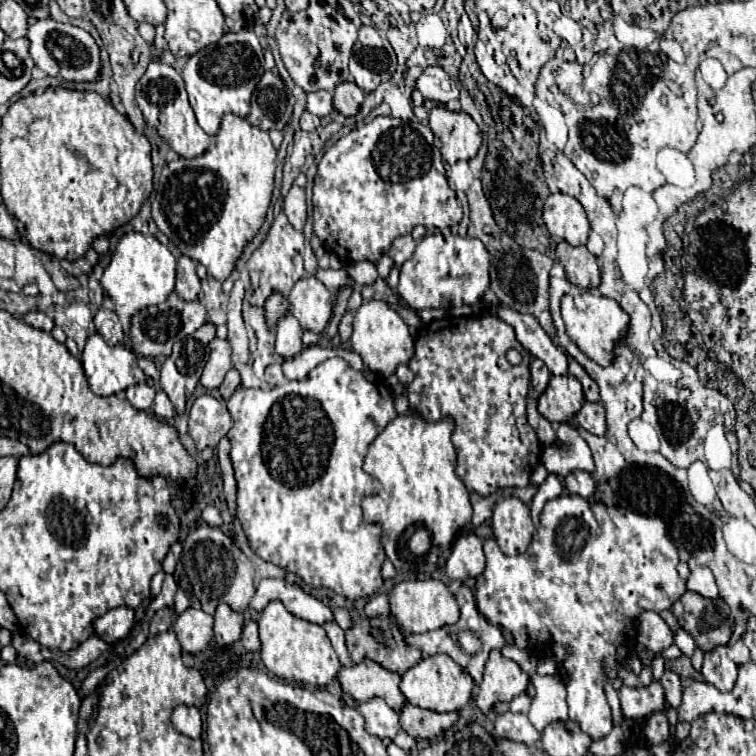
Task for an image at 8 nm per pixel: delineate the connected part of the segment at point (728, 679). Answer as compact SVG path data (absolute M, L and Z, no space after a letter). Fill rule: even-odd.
M720 645L704 655L702 675L710 685L720 691L730 691L736 685L738 665L728 657L728 647Z

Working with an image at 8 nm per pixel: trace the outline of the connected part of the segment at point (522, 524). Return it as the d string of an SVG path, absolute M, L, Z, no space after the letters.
M506 497L494 507L494 537L504 555L524 553L532 541L534 525L530 509L516 497Z

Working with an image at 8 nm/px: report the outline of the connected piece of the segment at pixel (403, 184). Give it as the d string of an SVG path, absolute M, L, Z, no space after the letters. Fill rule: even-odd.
M376 117L374 121L366 123L364 127L360 129L354 129L350 131L348 135L344 135L340 141L336 141L322 157L320 165L318 165L318 173L316 173L316 179L314 179L314 197L312 197L312 203L314 203L314 233L318 235L318 239L324 243L324 247L328 251L332 251L338 259L342 259L344 265L348 263L354 263L354 261L362 261L362 259L370 259L374 263L378 263L378 259L388 251L390 243L400 237L400 235L408 235L412 233L412 229L416 225L426 225L426 227L436 227L436 229L444 229L444 227L452 227L456 225L460 219L462 219L462 205L460 201L456 199L456 193L448 187L448 181L446 181L446 173L444 173L444 165L442 165L442 157L440 157L440 151L436 149L434 145L434 135L430 131L430 127L422 125L418 121L418 125L412 125L410 121L400 121L396 117Z

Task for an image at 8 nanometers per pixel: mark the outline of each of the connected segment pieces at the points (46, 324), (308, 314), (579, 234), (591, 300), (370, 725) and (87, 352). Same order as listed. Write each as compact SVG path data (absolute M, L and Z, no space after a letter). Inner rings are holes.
M40 311L26 313L22 319L24 319L24 323L26 323L26 325L36 327L36 329L42 329L42 331L46 331L46 333L50 333L50 331L54 329L54 321L52 321L48 315L40 313Z
M314 275L298 279L288 297L290 297L290 313L300 321L302 329L308 329L314 333L322 333L326 329L332 315L332 293Z
M552 193L544 201L544 223L552 237L568 241L570 245L584 245L588 241L590 223L584 207L570 195Z
M590 291L580 293L578 297L574 295L564 295L562 297L562 317L566 323L566 333L568 337L598 365L606 367L614 361L614 347L628 335L630 327L630 315L610 297L602 295L592 295Z
M370 699L366 703L360 703L358 711L366 721L366 731L380 739L394 739L400 731L398 713L388 707L384 699Z
M98 333L88 337L88 343L82 351L82 367L84 367L84 373L88 377L90 389L96 395L116 395L120 391L126 391L130 385L146 383L146 375L138 367L136 355L126 345L120 345L120 343L110 347Z

